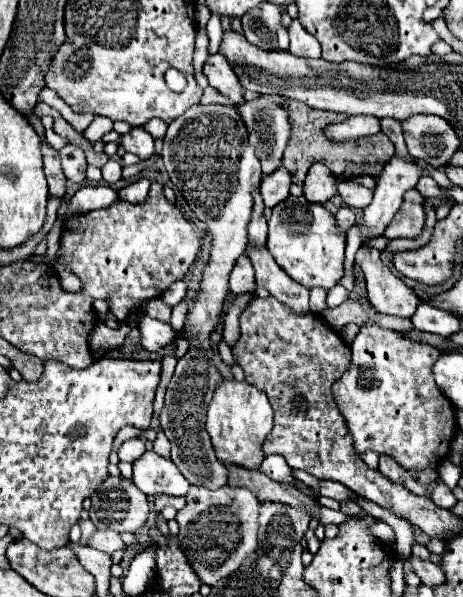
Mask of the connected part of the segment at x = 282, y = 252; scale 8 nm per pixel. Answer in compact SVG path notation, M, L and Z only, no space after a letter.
M289 196L283 200L283 204L273 208L267 248L287 274L309 290L315 286L329 290L343 278L345 238L337 232L333 214L327 212L321 204L307 204L303 196Z

